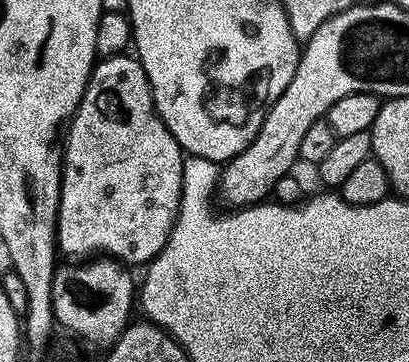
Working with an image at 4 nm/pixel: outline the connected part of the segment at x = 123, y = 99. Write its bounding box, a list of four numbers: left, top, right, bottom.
[55,54,185,266]

